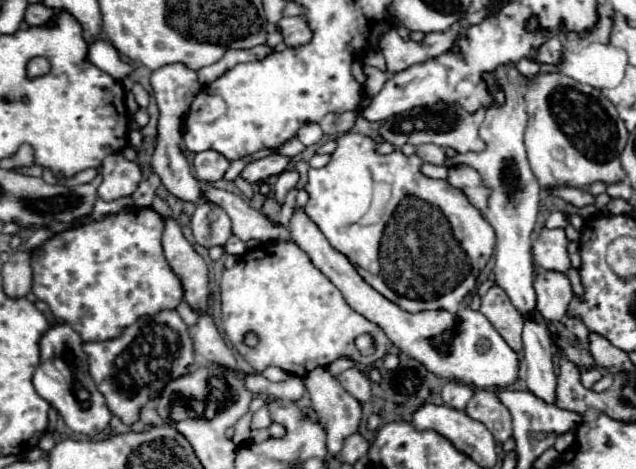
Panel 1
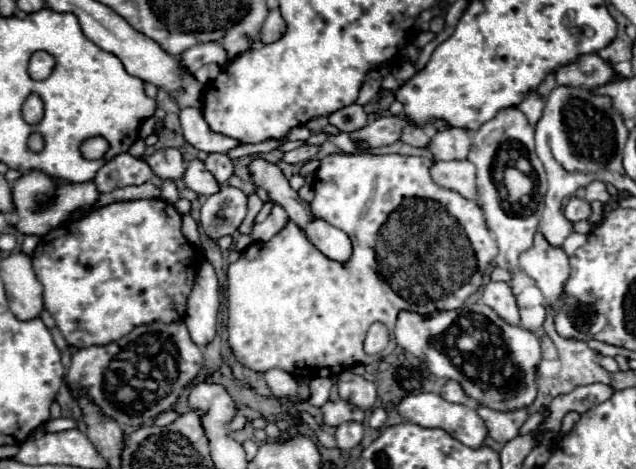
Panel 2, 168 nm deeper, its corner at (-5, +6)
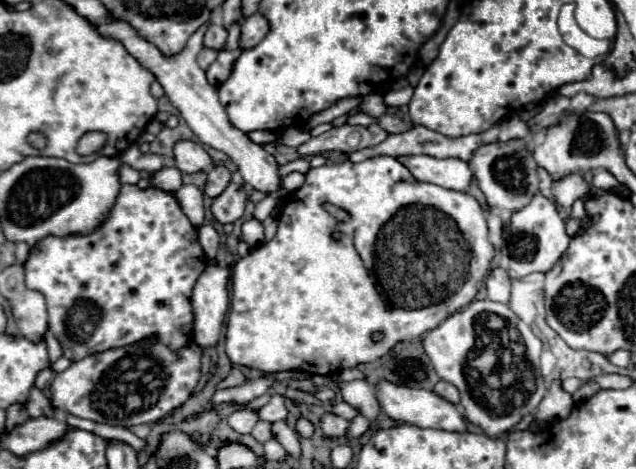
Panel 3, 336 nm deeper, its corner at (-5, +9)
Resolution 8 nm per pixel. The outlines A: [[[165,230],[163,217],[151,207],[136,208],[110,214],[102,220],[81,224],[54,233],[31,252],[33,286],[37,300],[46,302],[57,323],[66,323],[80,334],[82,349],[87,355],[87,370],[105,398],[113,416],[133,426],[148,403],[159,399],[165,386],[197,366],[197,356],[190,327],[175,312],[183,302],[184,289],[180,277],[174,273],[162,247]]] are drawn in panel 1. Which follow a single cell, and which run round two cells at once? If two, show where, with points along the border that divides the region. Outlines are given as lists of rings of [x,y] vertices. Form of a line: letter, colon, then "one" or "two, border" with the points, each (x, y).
A: two, border (174, 310), (164, 309), (154, 315), (139, 317), (116, 337), (85, 341), (83, 343)

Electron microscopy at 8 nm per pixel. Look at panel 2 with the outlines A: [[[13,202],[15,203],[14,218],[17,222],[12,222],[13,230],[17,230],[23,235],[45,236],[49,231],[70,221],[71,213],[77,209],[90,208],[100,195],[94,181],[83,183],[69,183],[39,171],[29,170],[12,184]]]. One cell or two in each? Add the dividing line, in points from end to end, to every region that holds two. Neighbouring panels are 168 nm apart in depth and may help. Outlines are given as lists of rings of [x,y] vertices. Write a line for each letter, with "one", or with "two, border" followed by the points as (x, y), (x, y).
A: one

